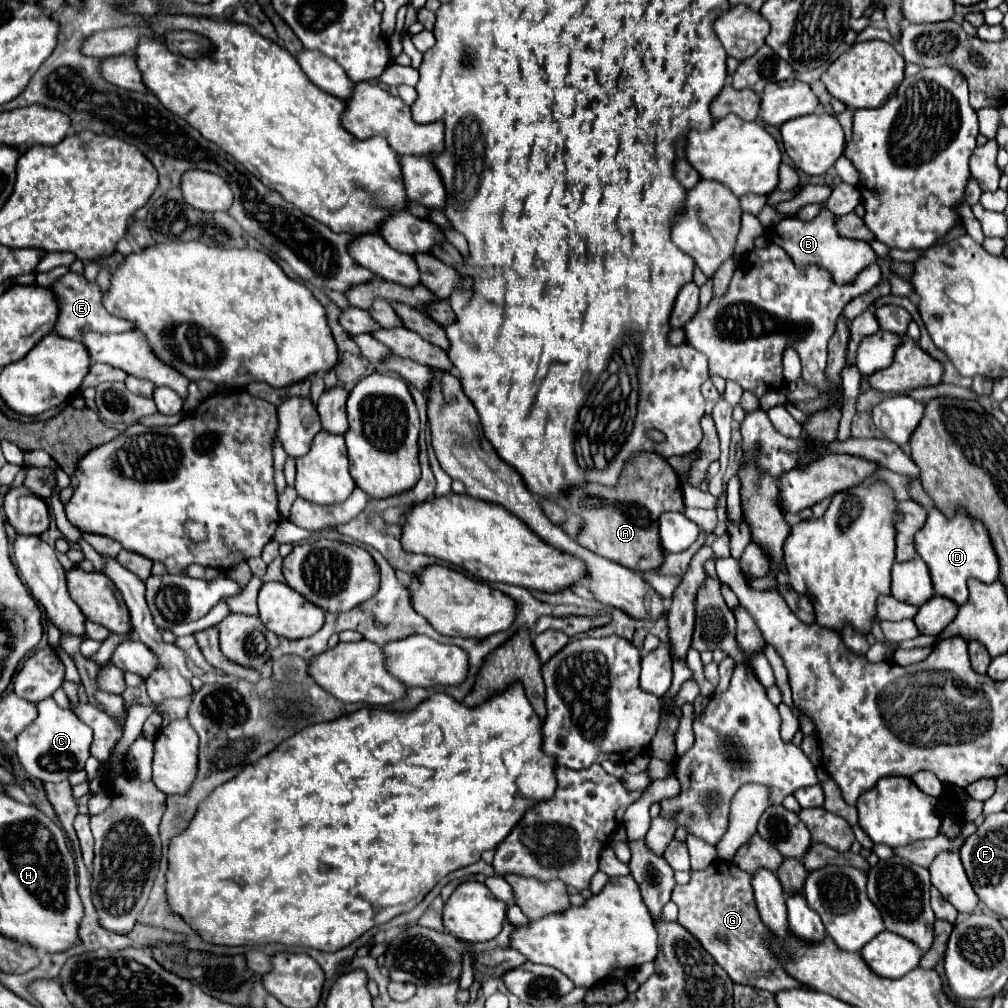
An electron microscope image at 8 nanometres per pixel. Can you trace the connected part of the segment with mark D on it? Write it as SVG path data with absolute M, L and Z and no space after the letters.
M940 510L928 512L926 524L916 532L914 538L918 556L926 562L936 594L950 598L958 606L968 600L966 580L976 578L984 584L992 584L998 578L998 558L990 544L988 532L980 520L972 520L968 514L958 512L954 518L946 518Z

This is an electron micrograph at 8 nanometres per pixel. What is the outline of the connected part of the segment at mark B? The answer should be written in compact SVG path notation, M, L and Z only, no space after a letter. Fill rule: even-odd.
M822 208L820 214L810 222L804 222L798 218L784 218L776 226L768 228L766 236L770 242L780 244L780 248L784 248L788 252L788 256L792 258L796 268L820 266L826 272L830 272L832 280L838 285L853 282L864 268L868 268L870 264L874 264L878 260L876 252L872 250L872 246L868 242L844 240L836 232L836 216L832 216L832 212L828 212L828 208Z

